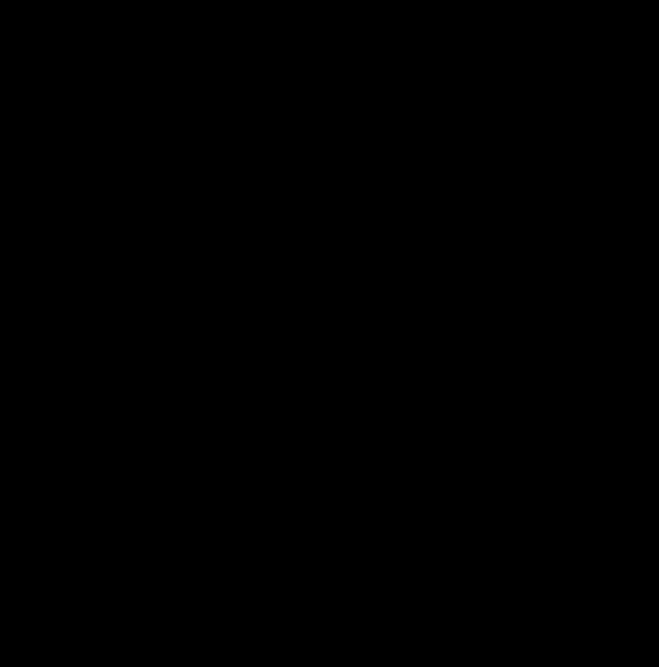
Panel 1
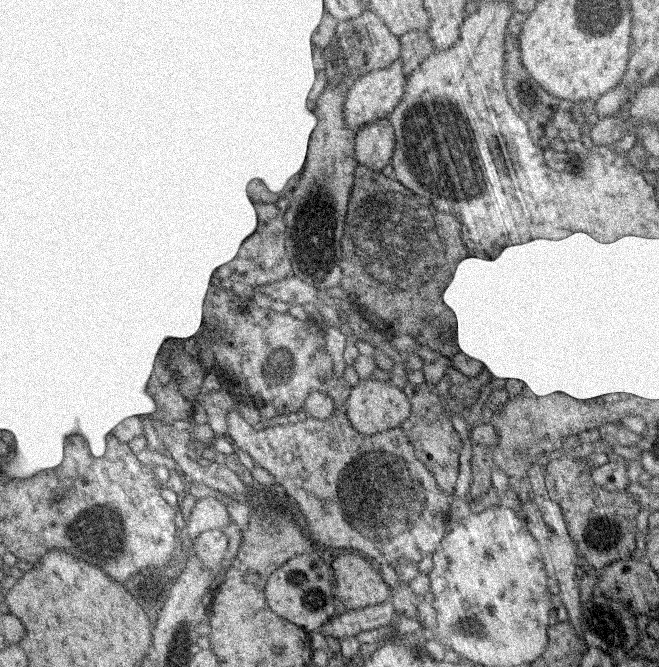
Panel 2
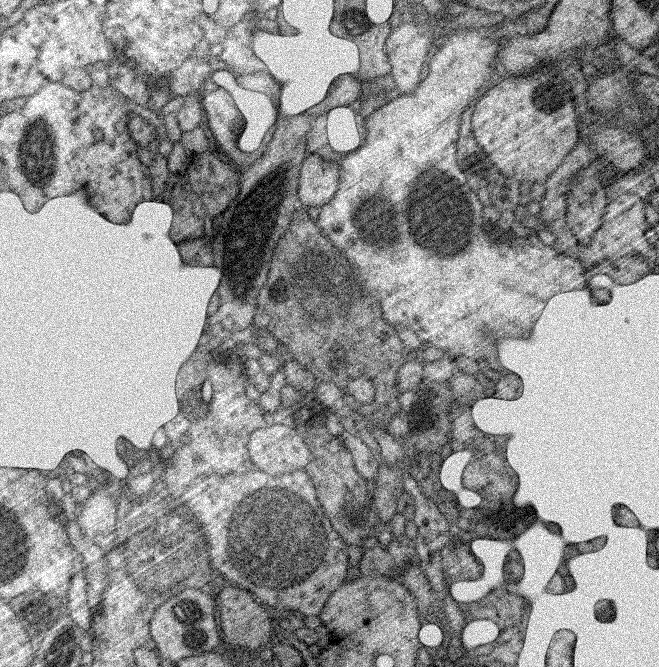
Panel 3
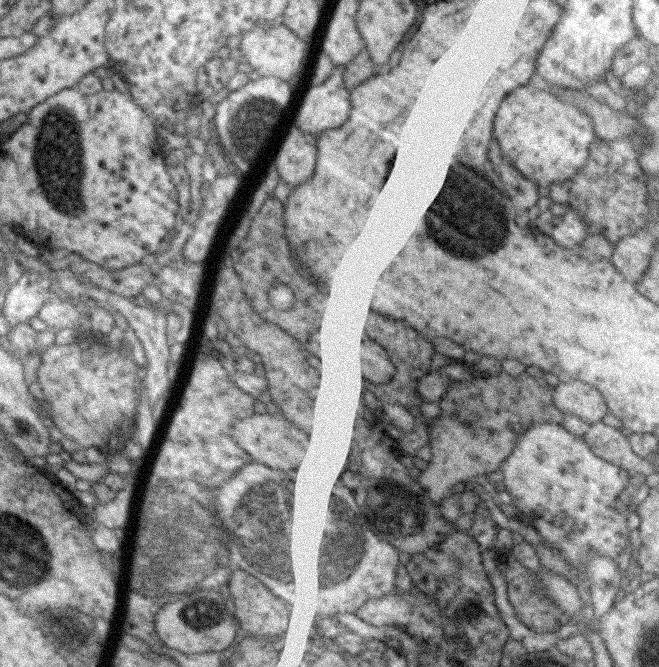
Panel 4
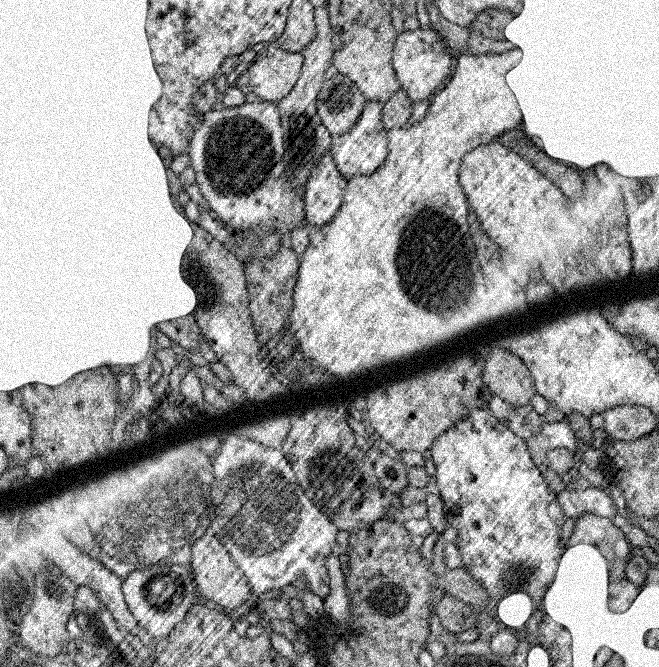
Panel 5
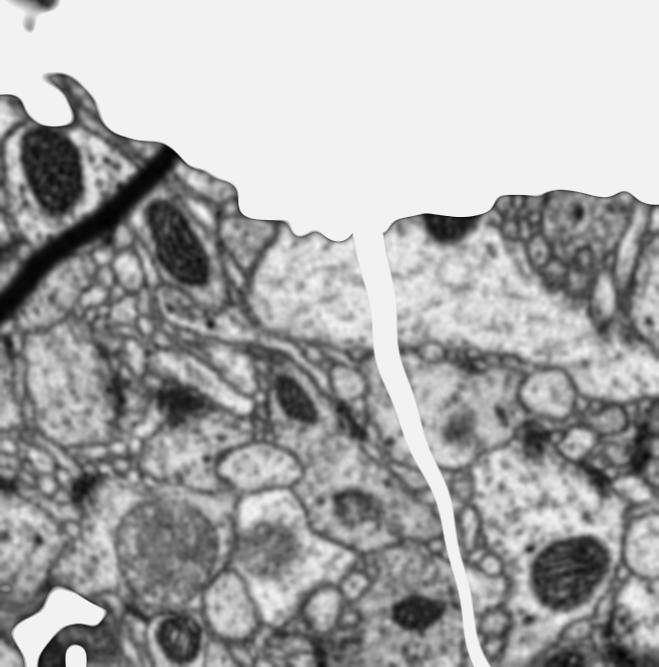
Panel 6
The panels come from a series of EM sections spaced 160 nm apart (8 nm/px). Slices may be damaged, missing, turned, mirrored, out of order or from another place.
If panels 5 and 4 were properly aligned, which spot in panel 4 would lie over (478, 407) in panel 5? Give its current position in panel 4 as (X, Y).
(553, 432)

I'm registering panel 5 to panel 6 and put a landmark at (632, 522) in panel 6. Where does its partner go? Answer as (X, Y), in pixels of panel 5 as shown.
(581, 533)

